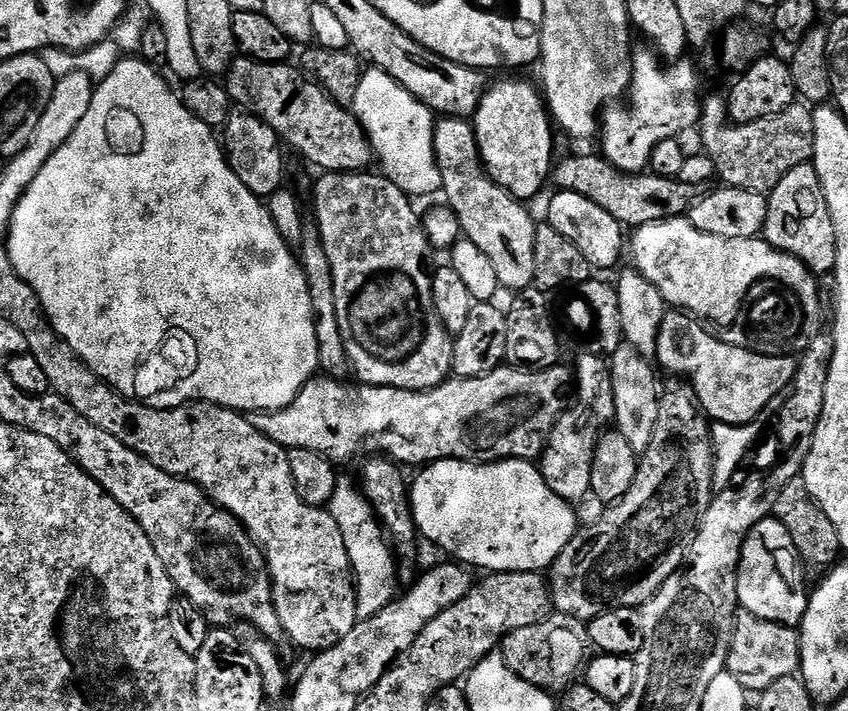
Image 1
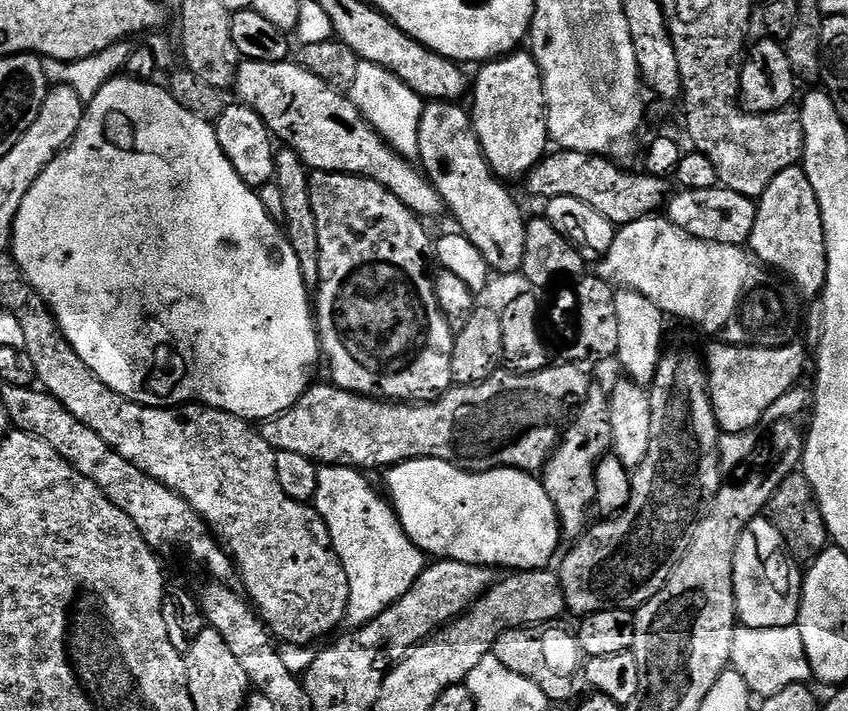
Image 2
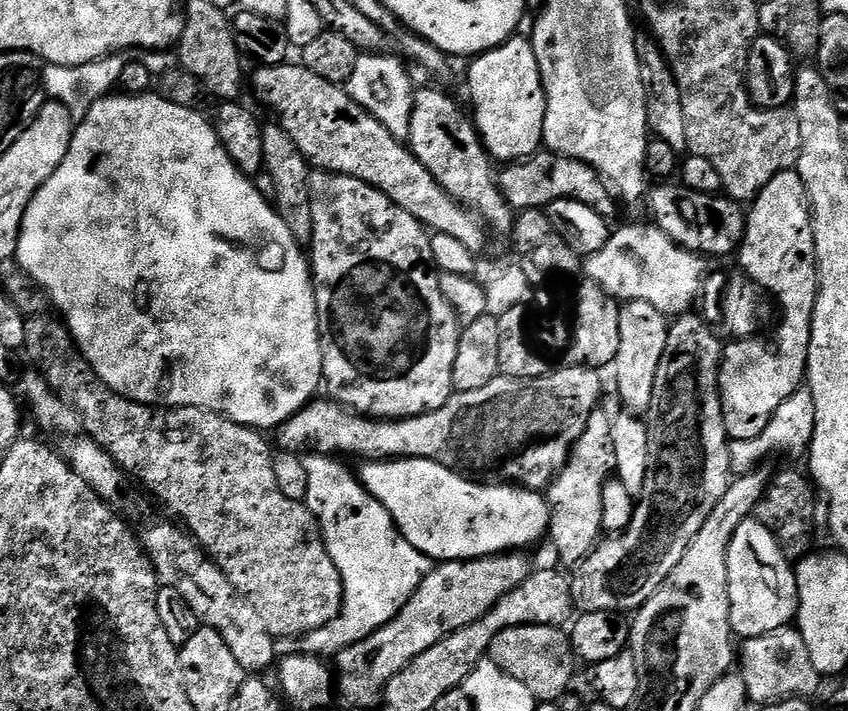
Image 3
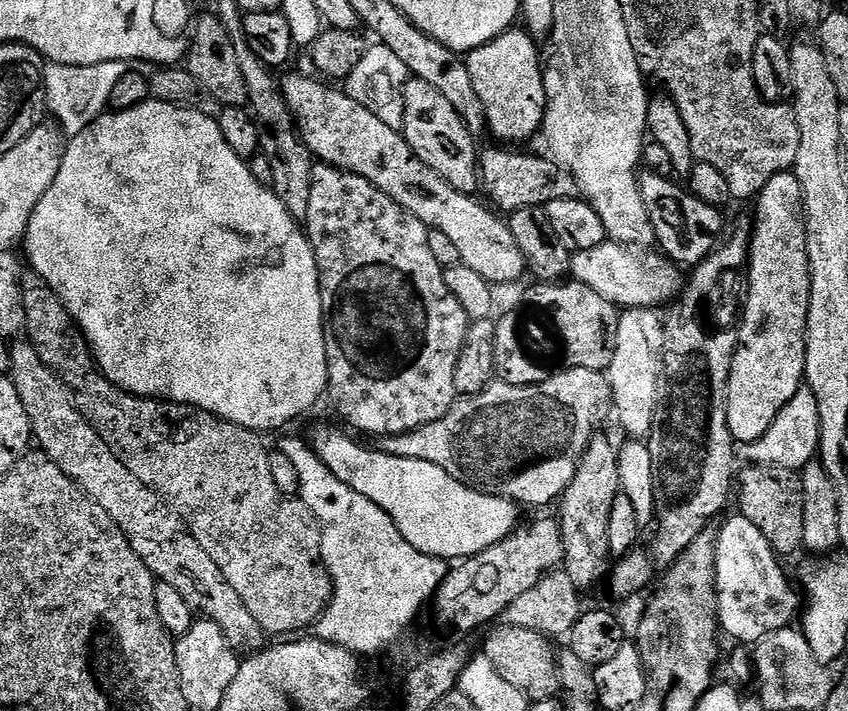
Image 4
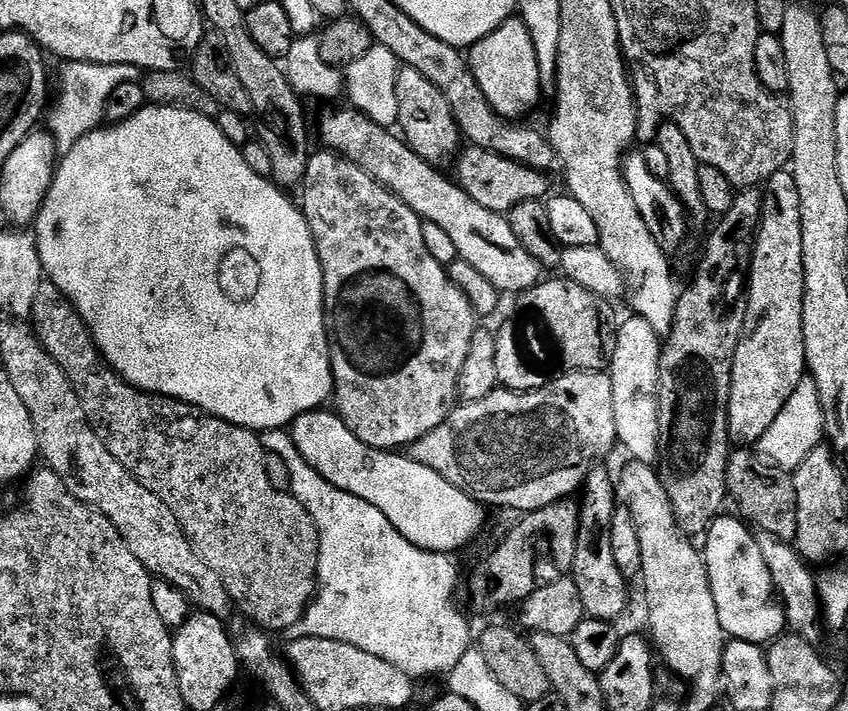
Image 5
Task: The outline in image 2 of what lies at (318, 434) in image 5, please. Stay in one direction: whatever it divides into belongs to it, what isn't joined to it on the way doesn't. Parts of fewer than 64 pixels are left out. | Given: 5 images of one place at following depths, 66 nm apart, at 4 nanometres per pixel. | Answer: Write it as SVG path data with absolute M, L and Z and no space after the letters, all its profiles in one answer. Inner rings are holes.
M405 460L387 469L388 494L405 534L421 552L432 558L482 564L493 569L535 572L549 567L556 547L562 544L560 519L543 483L533 473L517 468L489 472L464 472L446 460Z

